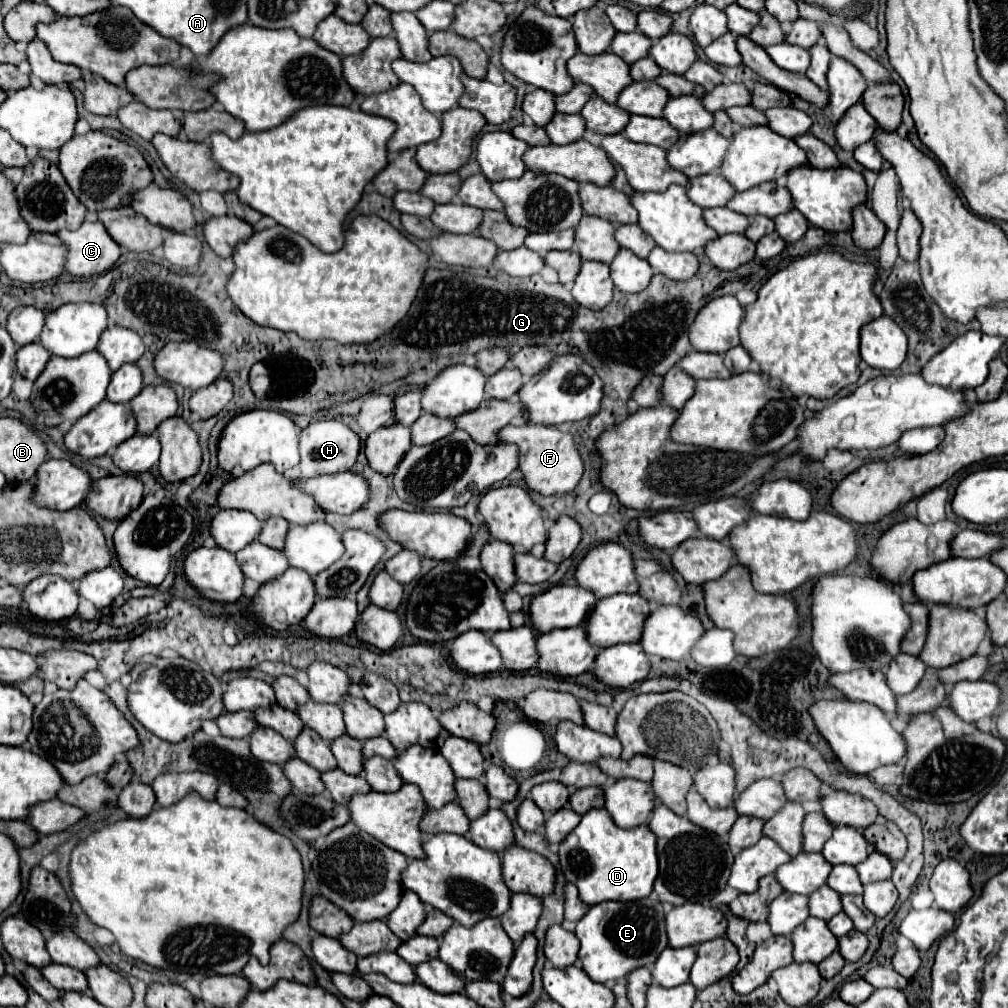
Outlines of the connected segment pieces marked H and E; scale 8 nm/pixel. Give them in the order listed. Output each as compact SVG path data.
M325 418L319 422L309 424L301 430L301 462L299 470L301 476L321 476L321 474L335 474L335 472L347 472L357 462L359 450L361 450L361 438L339 418Z
M651 898L633 902L601 902L591 906L589 912L577 922L575 936L581 942L579 962L593 982L605 984L625 978L633 968L651 968L657 954L661 954L661 950L667 946L663 906Z

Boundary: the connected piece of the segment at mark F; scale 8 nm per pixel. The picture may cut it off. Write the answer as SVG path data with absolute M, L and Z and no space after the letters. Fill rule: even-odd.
M525 422L523 426L505 426L499 436L503 442L513 442L519 446L519 452L521 452L519 468L523 470L525 482L531 490L537 490L543 496L569 494L581 482L583 458L571 434L563 434L553 426Z

